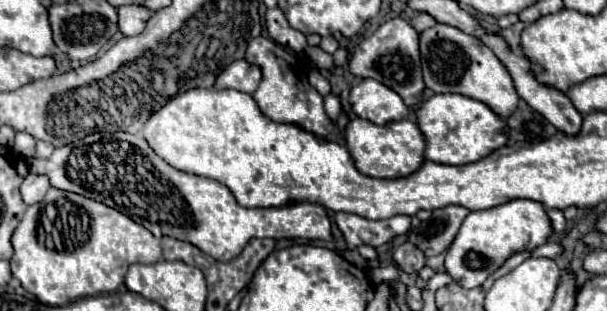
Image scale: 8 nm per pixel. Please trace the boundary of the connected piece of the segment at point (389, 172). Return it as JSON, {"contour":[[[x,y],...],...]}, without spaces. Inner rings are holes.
{"contour":[[[356,117],[346,125],[346,149],[354,159],[356,169],[368,177],[396,179],[414,173],[424,161],[424,147],[426,147],[424,135],[420,133],[418,125],[412,123],[410,119],[374,125],[372,121]]]}

